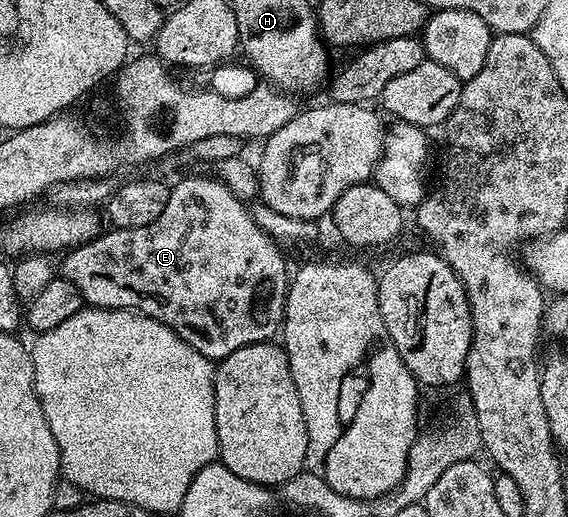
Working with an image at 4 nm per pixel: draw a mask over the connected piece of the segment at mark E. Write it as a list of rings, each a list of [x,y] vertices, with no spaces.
[[[191,175],[188,179],[183,179],[179,184],[171,187],[169,202],[165,205],[165,210],[161,212],[161,217],[153,221],[153,225],[141,225],[137,229],[121,229],[120,227],[107,229],[80,247],[70,248],[62,256],[64,259],[63,267],[61,263],[61,275],[62,278],[73,281],[73,285],[77,285],[77,293],[81,293],[84,304],[92,307],[108,307],[110,311],[137,311],[140,315],[147,315],[150,319],[161,321],[169,329],[173,329],[173,333],[177,333],[181,341],[193,345],[193,349],[197,349],[197,353],[201,353],[206,359],[218,361],[229,357],[229,353],[245,345],[265,343],[274,340],[280,334],[289,286],[289,270],[287,271],[287,263],[283,260],[281,250],[283,249],[280,244],[259,228],[256,221],[253,221],[250,206],[244,200],[238,199],[225,186],[222,179],[218,177],[210,179],[207,175]]]

